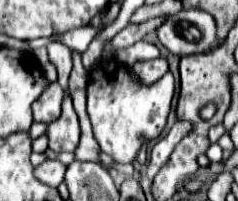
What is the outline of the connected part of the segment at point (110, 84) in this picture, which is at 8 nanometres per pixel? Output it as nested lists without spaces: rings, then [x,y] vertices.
[[[119,60],[99,62],[89,74],[87,86],[87,112],[99,148],[113,156],[115,164],[131,164],[141,148],[139,136],[145,134],[147,138],[157,138],[161,134],[167,122],[173,92],[175,86],[171,72],[167,72],[155,84],[143,86],[135,84],[135,80],[129,76],[129,70]]]

